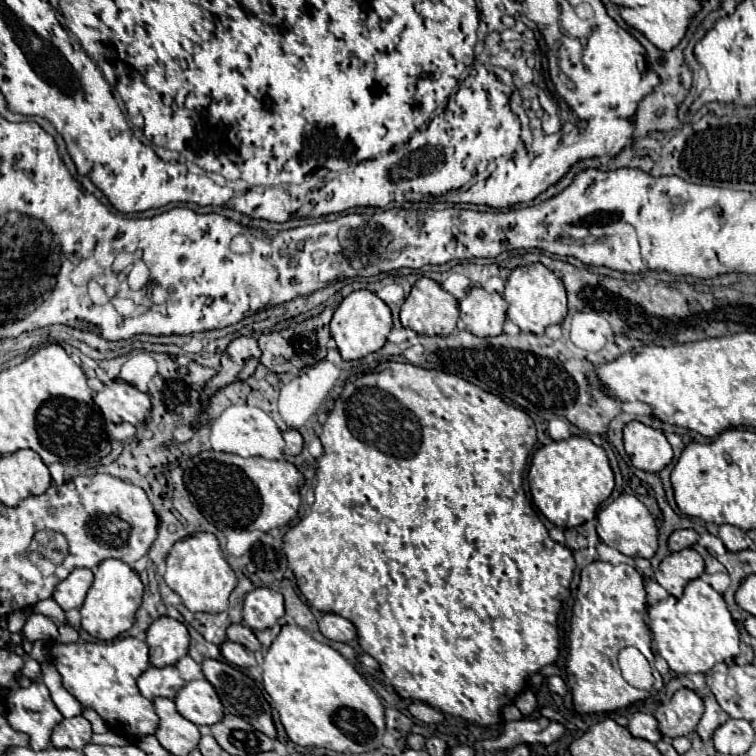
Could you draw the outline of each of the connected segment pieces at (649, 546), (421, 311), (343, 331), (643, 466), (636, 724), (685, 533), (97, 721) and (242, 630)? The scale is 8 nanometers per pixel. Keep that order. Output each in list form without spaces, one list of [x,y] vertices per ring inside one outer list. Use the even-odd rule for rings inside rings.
[[[621,494],[619,498],[615,498],[613,502],[605,504],[599,510],[597,534],[599,534],[601,542],[605,542],[607,546],[611,546],[611,548],[615,548],[621,554],[631,556],[631,558],[653,558],[653,554],[657,552],[657,526],[655,526],[655,520],[649,514],[649,510],[645,508],[645,504],[639,502],[631,494]]]
[[[425,276],[413,284],[411,294],[401,306],[401,324],[419,334],[447,336],[455,330],[457,320],[457,298]]]
[[[357,290],[357,292],[351,292],[347,298],[343,298],[339,308],[335,310],[331,318],[331,336],[343,360],[359,360],[385,346],[391,326],[393,326],[393,320],[391,320],[389,306],[373,292]]]
[[[629,422],[623,428],[625,452],[635,468],[645,472],[659,472],[673,460],[673,450],[661,430],[645,426],[643,422]]]
[[[635,712],[627,724],[629,732],[637,738],[643,738],[643,740],[649,740],[651,744],[657,744],[663,736],[659,734],[659,728],[657,728],[657,720],[651,716],[651,714],[645,714],[645,712]]]
[[[676,530],[669,536],[669,548],[671,548],[671,552],[677,552],[677,550],[691,546],[695,540],[697,540],[697,534],[693,530]]]
[[[83,708],[83,716],[91,722],[93,732],[107,732],[107,726],[105,726],[103,718],[101,718],[99,714],[95,714],[95,710],[91,710],[91,708]]]
[[[231,624],[231,626],[227,628],[227,638],[229,638],[231,642],[239,642],[239,644],[247,646],[251,652],[263,650],[263,646],[261,646],[261,642],[257,640],[257,636],[253,634],[253,630],[247,628],[247,626],[243,626],[243,624]]]

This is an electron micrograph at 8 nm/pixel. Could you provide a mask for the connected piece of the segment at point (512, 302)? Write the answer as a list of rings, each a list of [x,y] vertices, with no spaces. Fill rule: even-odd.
[[[533,262],[527,266],[517,266],[507,284],[503,298],[507,300],[507,316],[511,322],[515,322],[521,330],[533,332],[533,334],[543,334],[549,324],[561,324],[567,316],[567,296],[565,296],[565,286],[563,282],[541,262]]]

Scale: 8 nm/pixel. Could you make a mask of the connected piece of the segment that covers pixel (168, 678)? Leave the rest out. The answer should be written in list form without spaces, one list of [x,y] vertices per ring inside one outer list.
[[[149,666],[137,680],[139,692],[147,700],[153,700],[155,696],[175,698],[175,694],[181,690],[183,684],[185,680],[179,676],[179,670],[175,666],[163,666],[163,668]]]

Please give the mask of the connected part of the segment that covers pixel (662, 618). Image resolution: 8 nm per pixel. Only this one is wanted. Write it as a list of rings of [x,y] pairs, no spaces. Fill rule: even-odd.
[[[701,578],[691,580],[681,598],[669,596],[651,606],[649,628],[653,632],[657,652],[677,674],[701,674],[739,654],[739,630],[735,620],[731,618],[723,596]]]

